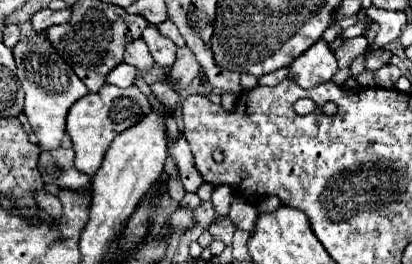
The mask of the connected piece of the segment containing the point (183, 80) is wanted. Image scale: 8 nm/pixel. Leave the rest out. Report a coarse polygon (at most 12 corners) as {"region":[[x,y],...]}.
{"region":[[188,46],[178,48],[170,76],[182,92],[200,74],[200,64]]}

